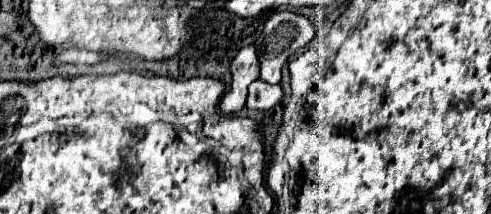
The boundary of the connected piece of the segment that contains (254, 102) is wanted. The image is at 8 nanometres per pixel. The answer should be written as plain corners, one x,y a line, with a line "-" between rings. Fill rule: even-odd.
256,80
250,84
250,94
246,100
246,106
252,110
270,110
276,104
280,104
284,98
284,90
280,84
266,84
264,80

